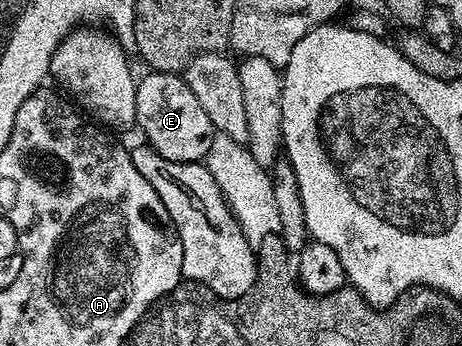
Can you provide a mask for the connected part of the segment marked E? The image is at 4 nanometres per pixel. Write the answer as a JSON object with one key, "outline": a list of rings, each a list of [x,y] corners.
{"outline":[[[154,71],[144,72],[144,77],[138,78],[135,90],[137,91],[137,115],[135,125],[143,128],[146,144],[155,149],[170,161],[194,161],[202,162],[206,158],[209,147],[213,144],[216,131],[213,123],[209,123],[209,115],[201,108],[201,103],[193,91],[189,91],[186,81],[182,76],[174,73],[157,73]]]}

